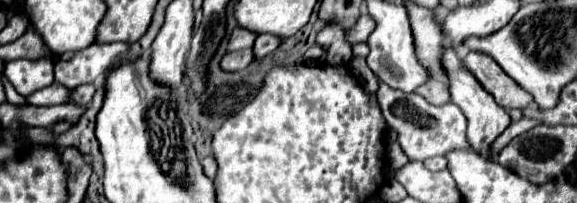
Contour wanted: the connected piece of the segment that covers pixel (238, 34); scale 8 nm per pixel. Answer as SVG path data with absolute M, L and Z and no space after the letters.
M235 28L229 36L229 42L227 42L227 52L235 52L235 50L243 50L243 48L251 48L253 42L255 42L257 34L249 32L249 30L243 30L243 28Z

